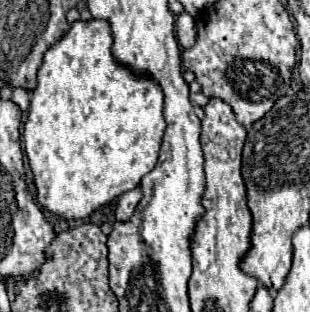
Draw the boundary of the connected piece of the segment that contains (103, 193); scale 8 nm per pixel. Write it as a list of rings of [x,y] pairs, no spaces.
[[[79,19],[79,21],[75,21],[71,25],[71,29],[65,33],[65,37],[61,41],[57,41],[55,45],[51,45],[51,49],[47,49],[43,65],[41,65],[39,75],[37,75],[37,87],[31,91],[31,105],[27,111],[23,143],[25,143],[25,151],[29,157],[31,171],[33,171],[33,181],[37,187],[37,201],[41,207],[45,207],[47,211],[51,211],[63,219],[87,219],[101,205],[117,199],[121,193],[125,193],[129,189],[135,189],[139,185],[141,177],[147,175],[157,165],[159,147],[163,141],[165,127],[167,127],[165,117],[163,117],[163,91],[151,75],[137,75],[127,65],[115,61],[111,47],[113,47],[113,35],[111,35],[109,21],[103,21],[103,19],[91,19],[91,21]]]

